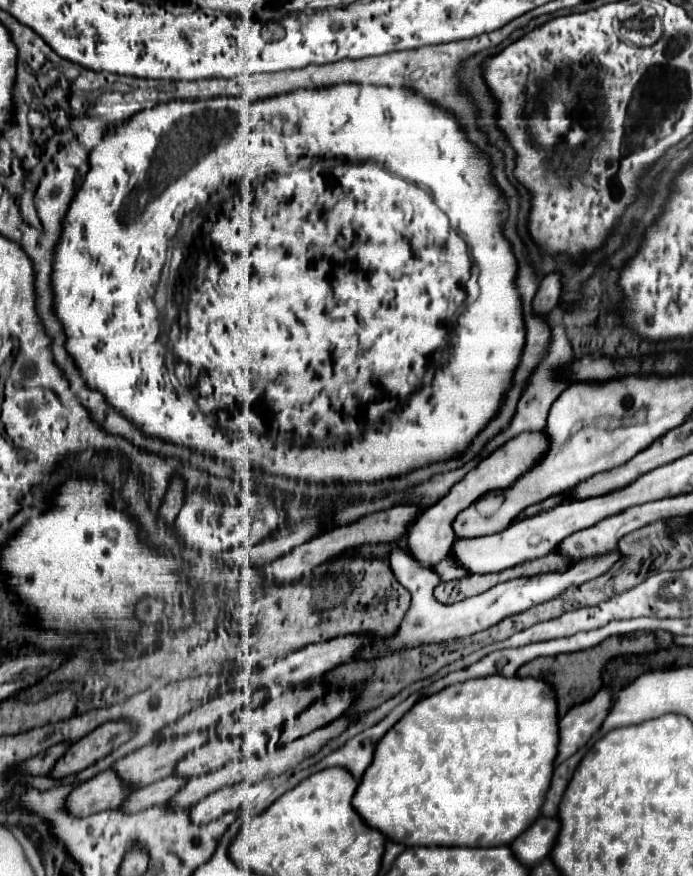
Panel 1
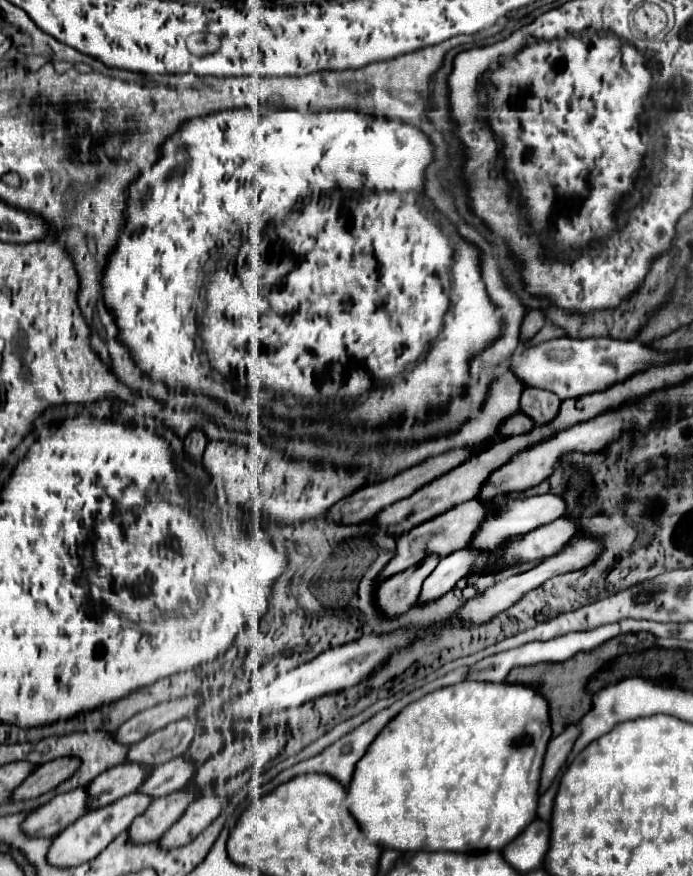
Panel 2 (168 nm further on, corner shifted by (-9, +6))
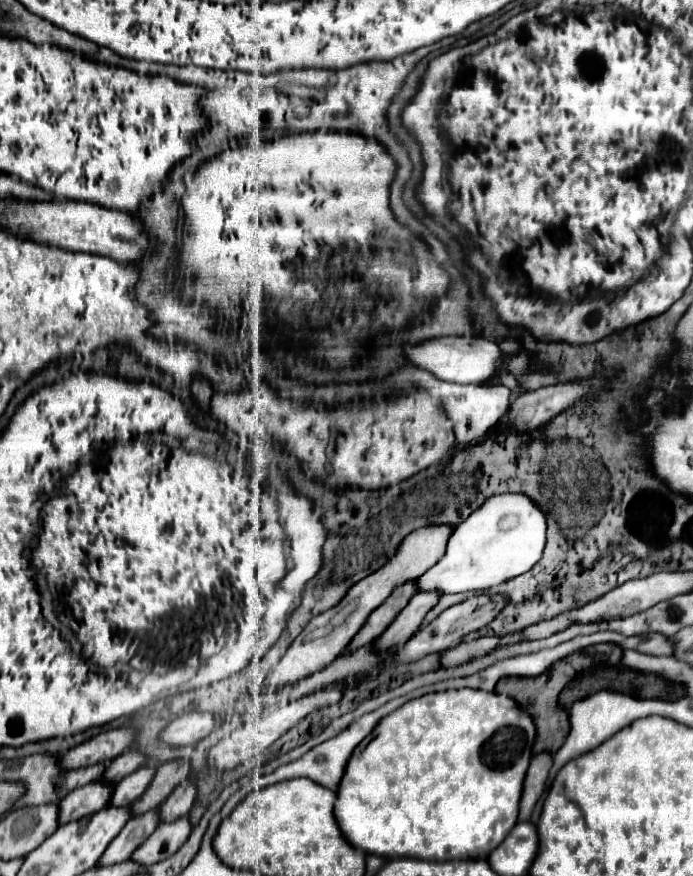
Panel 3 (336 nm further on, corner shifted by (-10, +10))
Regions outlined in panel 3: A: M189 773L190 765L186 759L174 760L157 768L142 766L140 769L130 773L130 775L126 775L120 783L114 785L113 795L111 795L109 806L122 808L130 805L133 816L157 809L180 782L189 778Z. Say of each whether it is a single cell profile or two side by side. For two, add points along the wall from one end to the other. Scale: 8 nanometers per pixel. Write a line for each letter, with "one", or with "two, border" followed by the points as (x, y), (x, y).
A: two, border (156, 768), (145, 790), (129, 804)

